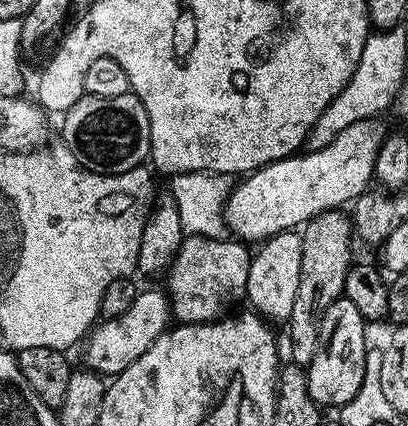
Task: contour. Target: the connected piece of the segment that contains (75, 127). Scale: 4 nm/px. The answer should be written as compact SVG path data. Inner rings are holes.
M133 92L117 98L79 96L61 117L61 143L74 155L76 162L96 174L124 174L139 167L150 155L150 123L144 102Z

